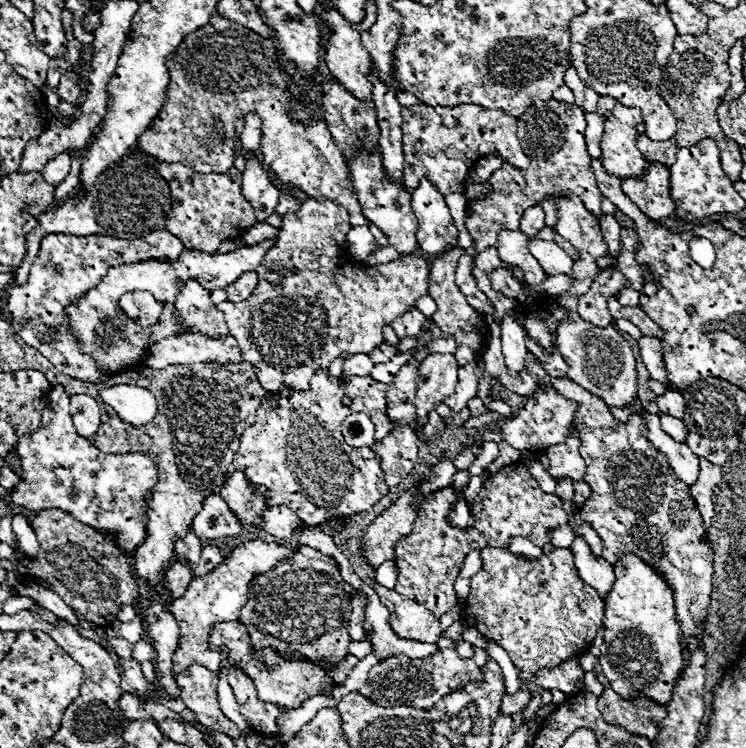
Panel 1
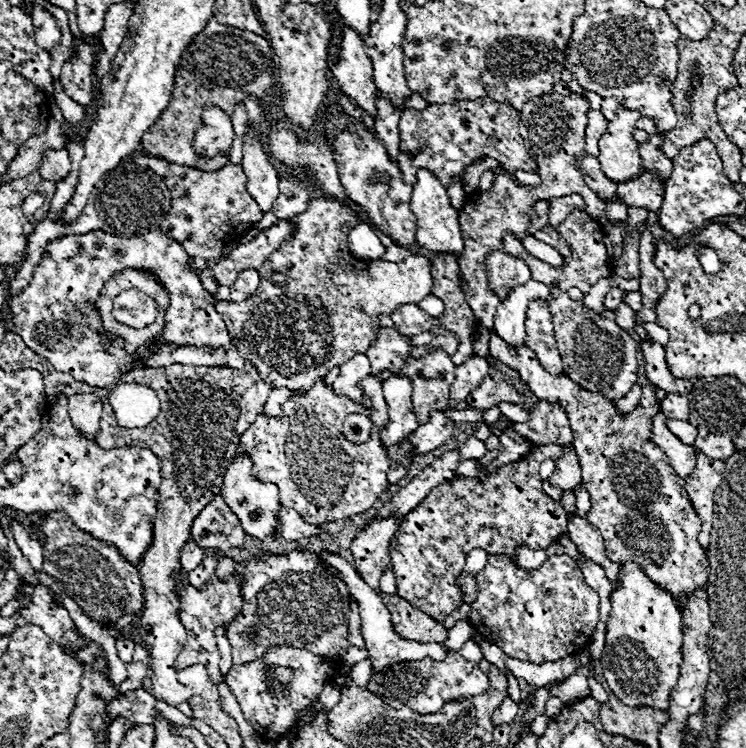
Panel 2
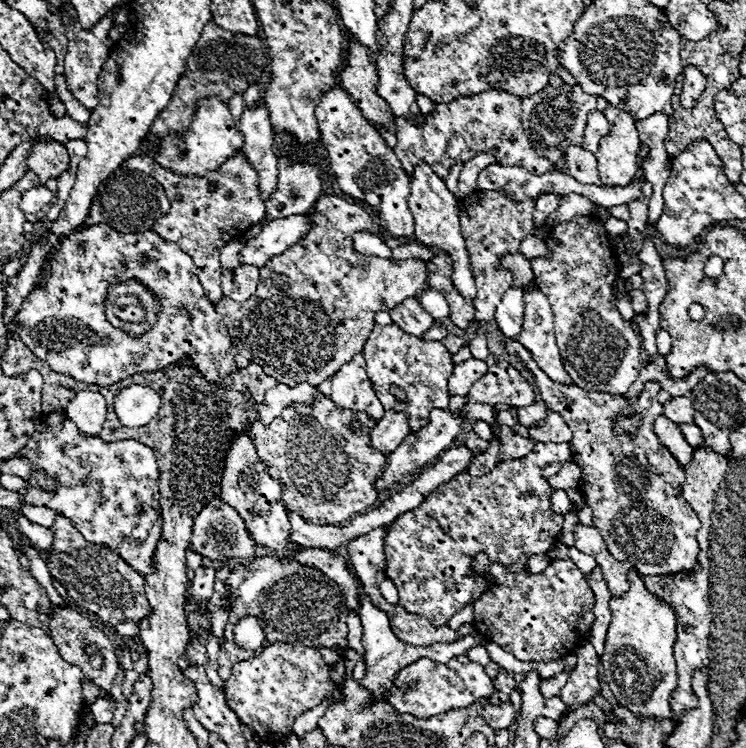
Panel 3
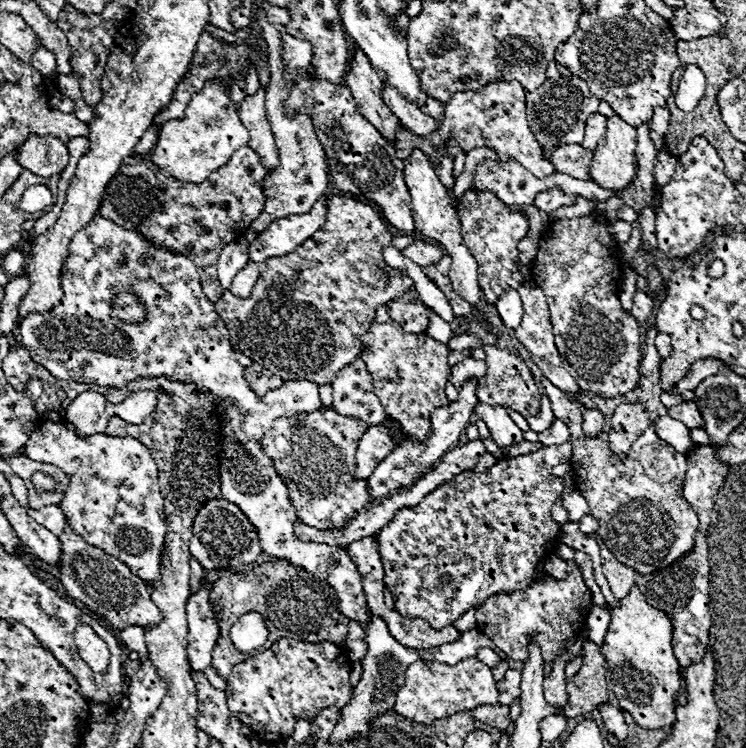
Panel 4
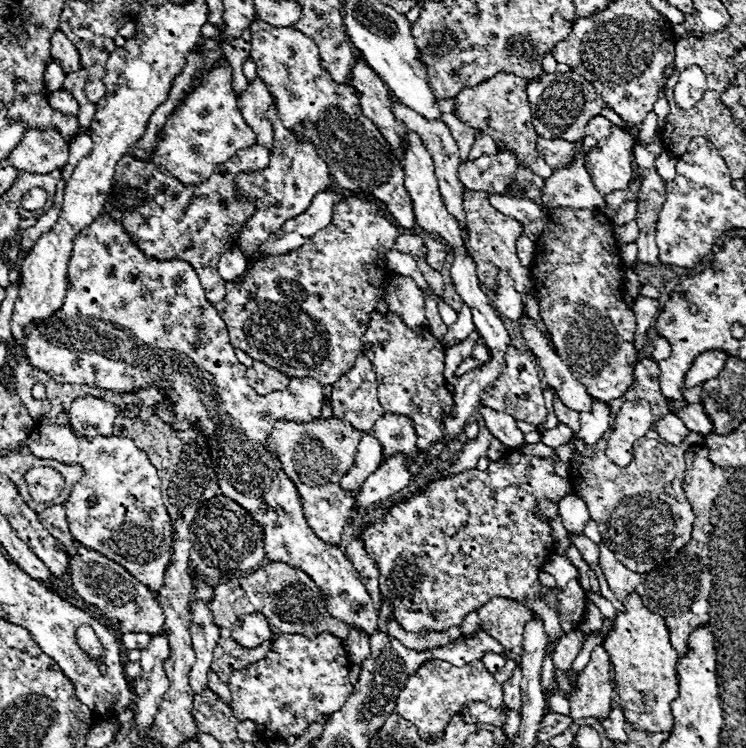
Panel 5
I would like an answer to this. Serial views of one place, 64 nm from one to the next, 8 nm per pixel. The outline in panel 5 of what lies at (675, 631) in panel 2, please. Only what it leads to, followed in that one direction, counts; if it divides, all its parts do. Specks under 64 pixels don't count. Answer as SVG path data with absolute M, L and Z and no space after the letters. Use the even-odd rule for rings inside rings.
M632 592L622 600L624 612L618 612L612 620L612 628L604 640L604 650L610 656L612 680L624 716L636 730L646 732L670 732L674 716L670 710L672 700L678 696L678 654L670 646L670 630L660 614L650 612L642 598Z

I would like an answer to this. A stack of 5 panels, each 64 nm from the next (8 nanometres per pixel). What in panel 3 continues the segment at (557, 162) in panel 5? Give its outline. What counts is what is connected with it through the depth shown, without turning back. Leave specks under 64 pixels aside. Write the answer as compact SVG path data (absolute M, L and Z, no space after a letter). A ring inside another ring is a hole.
M568 148L566 150L566 166L568 166L568 174L574 176L576 180L584 182L584 184L600 184L604 186L604 182L598 176L598 168L596 168L596 156L584 148Z

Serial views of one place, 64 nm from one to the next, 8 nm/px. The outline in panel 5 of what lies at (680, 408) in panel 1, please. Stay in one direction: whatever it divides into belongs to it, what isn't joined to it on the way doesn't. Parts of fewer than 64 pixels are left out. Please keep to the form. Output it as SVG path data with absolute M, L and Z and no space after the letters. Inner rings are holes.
M688 404L686 408L682 408L680 412L674 412L676 416L680 416L680 420L684 420L686 428L690 432L698 432L698 434L710 434L712 432L712 424L710 418L704 414L702 404Z

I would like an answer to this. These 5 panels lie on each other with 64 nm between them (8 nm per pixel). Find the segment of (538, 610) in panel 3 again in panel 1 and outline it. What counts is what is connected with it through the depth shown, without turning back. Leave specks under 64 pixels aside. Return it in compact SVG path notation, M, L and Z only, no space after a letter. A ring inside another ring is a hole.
M488 546L480 550L480 560L482 570L470 580L470 594L464 602L462 622L466 622L466 626L470 628L476 628L482 636L494 640L508 652L516 666L520 682L530 682L532 674L540 668L560 666L562 662L582 656L590 650L598 630L604 628L604 600L600 598L596 588L578 578L574 554L570 548L554 548L550 556L544 554L540 560L526 562L520 556L512 554L508 548Z

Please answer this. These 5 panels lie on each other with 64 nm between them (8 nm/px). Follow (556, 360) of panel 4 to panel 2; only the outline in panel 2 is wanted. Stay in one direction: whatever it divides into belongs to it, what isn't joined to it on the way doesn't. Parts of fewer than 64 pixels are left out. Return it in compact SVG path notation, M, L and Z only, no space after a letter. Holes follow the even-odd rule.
M534 300L526 312L526 346L532 348L540 364L556 376L562 376L562 360L554 340L552 314L544 300Z

